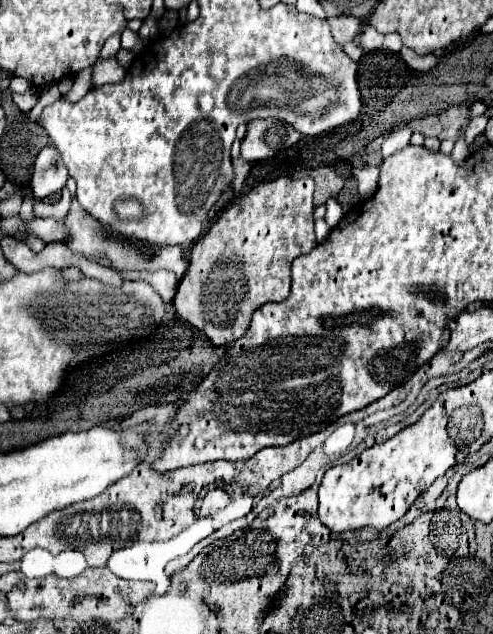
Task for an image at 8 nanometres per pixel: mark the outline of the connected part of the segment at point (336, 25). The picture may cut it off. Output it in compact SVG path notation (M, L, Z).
M329 17L327 21L331 25L331 35L335 35L335 41L339 45L353 41L363 27L363 21L359 21L357 17Z

